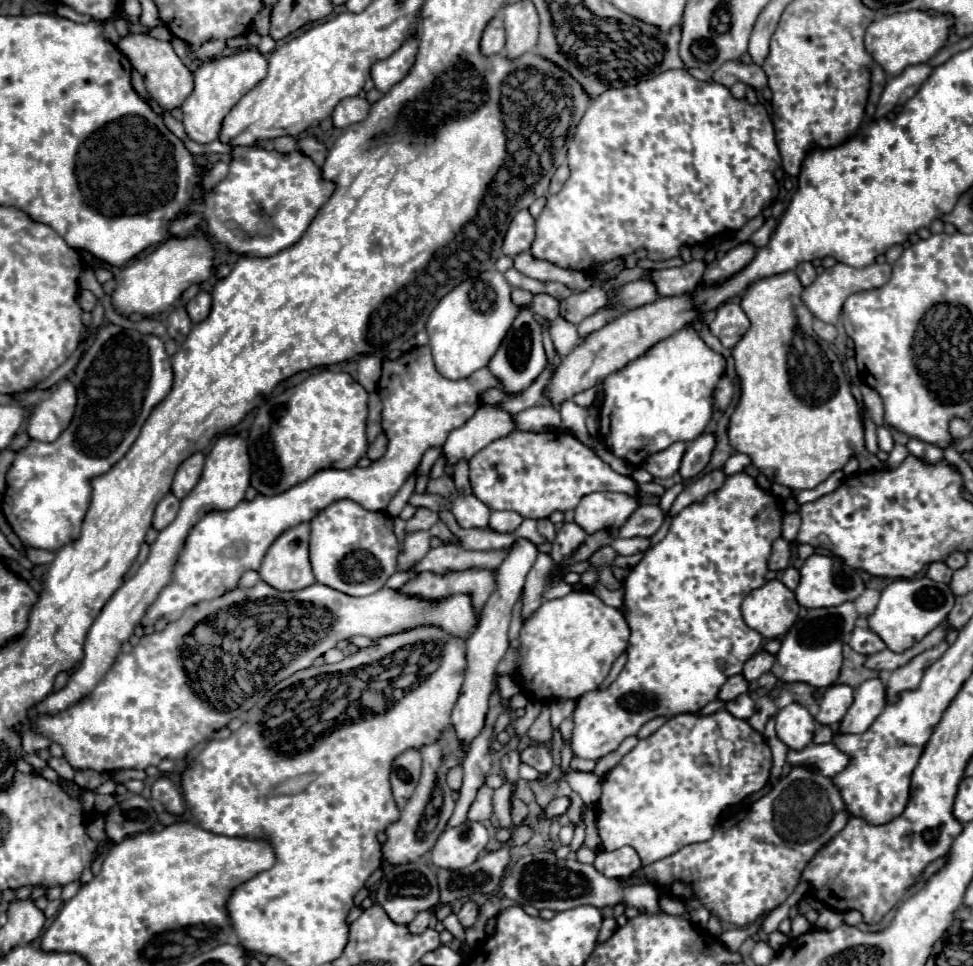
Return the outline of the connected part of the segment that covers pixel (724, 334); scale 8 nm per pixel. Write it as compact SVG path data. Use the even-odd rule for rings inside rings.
M731 302L723 304L713 322L709 322L709 332L717 336L725 348L733 348L747 332L747 328L749 328L749 318L745 316L739 304Z

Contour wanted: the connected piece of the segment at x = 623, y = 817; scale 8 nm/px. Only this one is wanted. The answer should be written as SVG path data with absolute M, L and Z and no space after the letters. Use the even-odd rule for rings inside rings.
M715 712L709 716L695 716L695 714L679 714L669 718L655 734L639 744L603 778L603 792L601 800L597 802L597 830L605 852L613 852L623 846L635 848L641 858L641 868L633 872L633 878L639 872L657 860L663 860L675 854L685 844L705 842L713 836L715 826L719 824L719 814L745 800L751 792L761 790L769 780L773 758L771 748L765 742L763 734L755 732L745 720L731 716L729 712ZM717 742L731 742L733 752L729 754L727 766L721 762L721 752Z

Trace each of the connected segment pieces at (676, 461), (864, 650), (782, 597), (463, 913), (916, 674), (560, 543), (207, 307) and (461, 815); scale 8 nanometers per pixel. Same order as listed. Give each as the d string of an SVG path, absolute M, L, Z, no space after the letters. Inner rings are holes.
M675 442L669 448L650 455L644 462L644 468L655 478L669 478L679 470L683 454L685 454L685 444Z
M855 628L855 630L851 632L849 646L851 646L857 654L863 654L863 656L871 656L871 654L875 654L875 652L885 650L885 642L883 642L875 632L871 632L869 628Z
M769 580L763 588L753 590L741 604L743 620L763 638L773 640L785 636L795 624L799 604L795 594L779 580Z
M469 900L469 902L465 902L465 904L461 906L461 910L459 910L457 916L459 916L459 922L463 924L463 928L469 928L469 926L475 924L477 914L479 914L479 906Z
M941 642L939 646L925 650L923 654L915 656L909 664L897 668L893 674L889 674L889 678L885 680L885 700L887 704L891 704L891 700L895 700L895 696L899 696L899 692L911 690L911 688L919 688L919 680L923 678L923 672L935 662L939 660L939 656L947 650L949 646L945 642Z
M563 524L563 528L559 530L557 538L553 540L553 552L551 552L551 558L553 562L559 562L559 560L567 560L567 556L571 556L571 552L575 552L575 548L579 548L579 544L583 544L583 540L587 538L587 534L575 524Z
M201 290L201 292L185 306L185 310L187 310L187 314L189 314L189 318L191 318L193 324L203 322L203 320L209 316L209 312L211 312L211 296Z
M495 688L489 698L489 712L485 718L485 726L483 726L481 734L471 742L467 758L463 760L463 786L459 790L459 800L457 800L455 812L447 826L459 826L465 822L469 804L473 802L477 788L485 782L485 776L491 768L489 748L493 742L493 728L495 728L495 720L499 718L501 712L503 712L503 704L501 704L501 696L499 696L499 688Z

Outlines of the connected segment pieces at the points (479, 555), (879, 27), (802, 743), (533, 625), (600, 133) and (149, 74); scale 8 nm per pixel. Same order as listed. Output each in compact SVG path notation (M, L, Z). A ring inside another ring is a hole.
M439 546L431 548L419 564L413 566L415 572L433 570L433 572L447 572L447 570L465 570L465 568L497 568L507 556L507 548L501 550L487 550L487 552L473 552L463 550L461 546Z
M923 10L899 12L895 16L885 16L881 20L875 20L867 28L865 48L887 74L899 74L907 66L929 62L945 46L953 24L955 18L951 14L929 14Z
M793 702L777 712L775 728L777 738L785 742L791 750L803 750L813 740L815 720L805 706Z
M569 592L563 598L543 602L521 626L521 650L509 652L497 666L497 674L513 674L535 700L573 698L595 690L609 674L613 662L625 652L629 626L617 608L603 604L593 592Z
M687 68L681 70L667 70L661 72L649 80L643 80L635 86L623 86L623 88L611 88L603 94L593 98L591 106L583 114L577 134L573 142L569 144L567 150L567 160L569 160L569 178L563 184L563 188L547 198L547 204L543 212L537 218L537 232L535 232L535 242L531 244L531 254L537 260L547 260L559 268L575 268L577 272L587 272L595 274L597 268L603 264L617 260L617 258L627 258L639 248L647 252L647 258L651 260L661 260L661 258L677 258L681 248L693 248L697 242L703 244L707 238L729 232L729 230L739 230L747 220L755 218L757 214L763 212L763 208L775 198L777 194L777 182L773 178L773 172L781 166L779 160L779 150L775 148L775 130L769 120L769 114L763 104L751 106L747 100L735 100L731 92L721 86L721 84L707 84L697 78L693 78Z
M127 34L119 40L117 48L129 58L129 62L133 64L133 68L143 76L145 86L151 94L151 98L163 106L165 110L171 110L175 106L181 106L183 100L187 99L193 90L194 75L185 68L185 64L179 60L179 56L175 54L171 42L163 42L157 40L149 34Z

